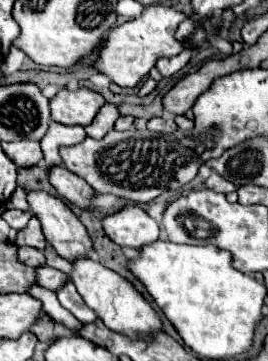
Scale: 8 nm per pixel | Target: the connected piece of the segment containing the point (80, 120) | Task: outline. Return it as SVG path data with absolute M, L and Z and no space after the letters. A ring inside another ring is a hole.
M79 87L75 91L71 89L63 89L59 91L53 99L51 99L51 117L53 121L57 123L63 123L63 125L89 125L95 117L95 113L105 105L105 97L97 91L91 91L87 87Z

